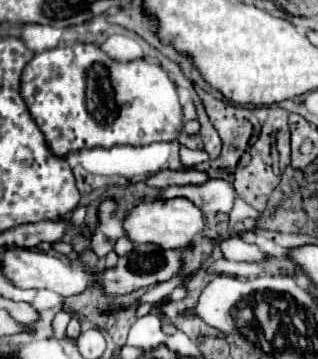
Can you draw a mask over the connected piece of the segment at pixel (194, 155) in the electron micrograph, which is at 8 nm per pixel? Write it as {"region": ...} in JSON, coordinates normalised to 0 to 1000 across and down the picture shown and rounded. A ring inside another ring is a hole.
{"region":[[[572,409],[566,446],[582,468],[607,468],[626,454],[657,446],[657,435],[642,418],[597,418]]]}

